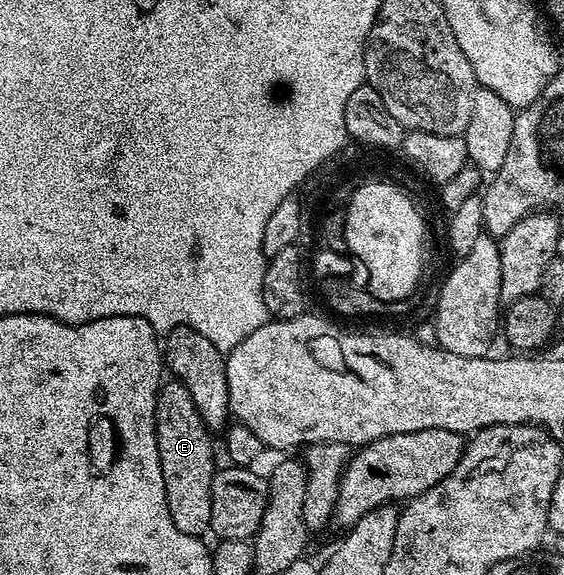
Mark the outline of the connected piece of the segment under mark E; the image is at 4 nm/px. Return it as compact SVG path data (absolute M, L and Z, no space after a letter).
M167 380L160 385L155 405L155 435L161 460L161 476L165 476L165 500L169 504L169 516L173 524L177 524L181 532L194 538L206 535L211 528L211 485L217 469L215 450L211 447L213 434L201 420L193 404L193 396L189 396L189 388L185 388L183 382Z

